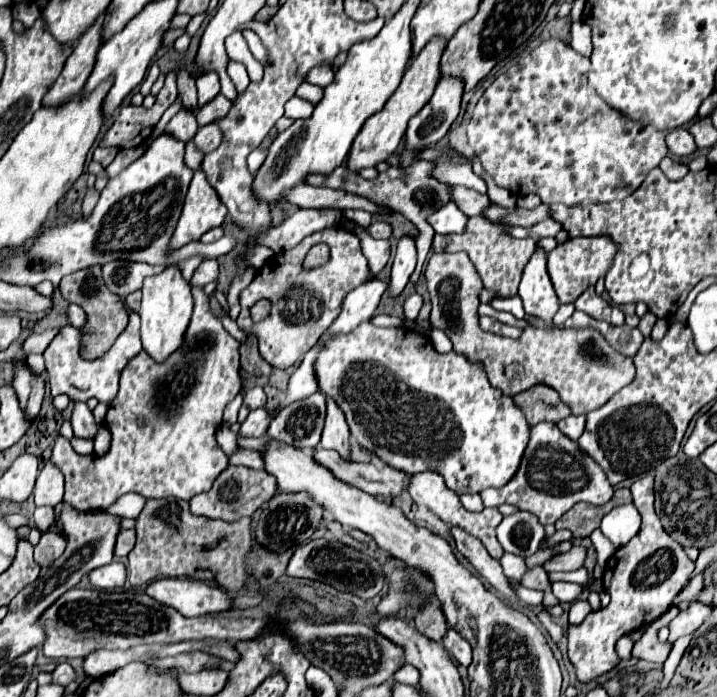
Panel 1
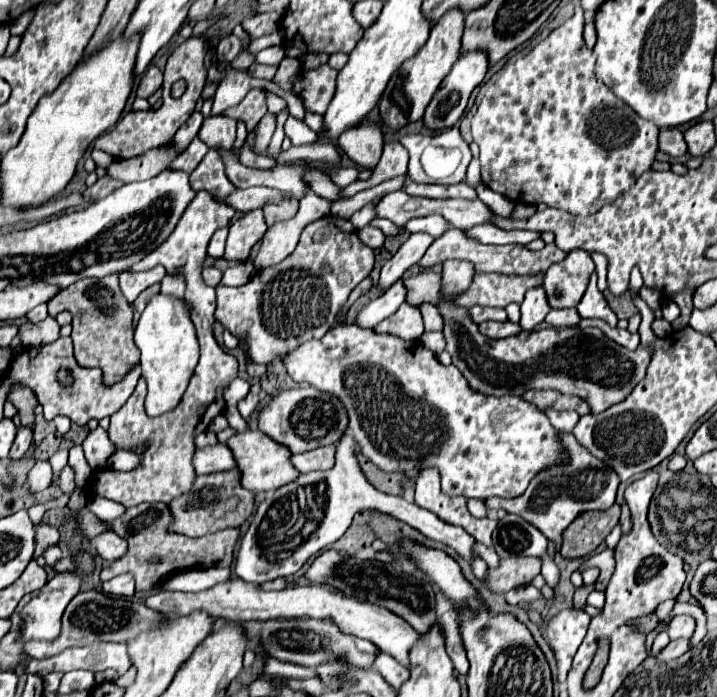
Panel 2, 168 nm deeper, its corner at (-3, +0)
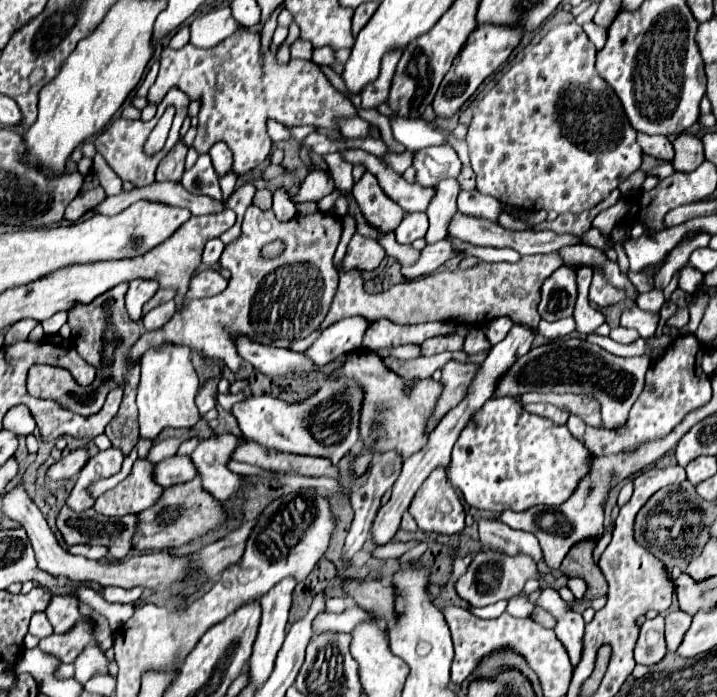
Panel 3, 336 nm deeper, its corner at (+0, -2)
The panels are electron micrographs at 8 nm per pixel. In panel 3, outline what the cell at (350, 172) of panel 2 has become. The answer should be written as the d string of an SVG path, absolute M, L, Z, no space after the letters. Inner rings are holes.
M312 170L306 180L302 182L300 190L296 196L290 196L290 200L294 204L300 204L300 202L308 202L308 200L320 200L322 196L330 194L334 190L334 182L330 178L328 172L322 172L322 170Z

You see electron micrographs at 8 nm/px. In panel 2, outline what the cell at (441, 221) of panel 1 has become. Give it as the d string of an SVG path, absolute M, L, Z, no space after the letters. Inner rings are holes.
M431 214L431 216L423 216L423 218L413 218L405 224L405 228L409 232L427 232L433 238L439 238L447 232L447 228L451 228L451 224L439 216L439 214Z

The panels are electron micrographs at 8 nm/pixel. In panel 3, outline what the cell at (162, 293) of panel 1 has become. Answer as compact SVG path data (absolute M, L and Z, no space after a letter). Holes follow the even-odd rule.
M166 344L160 350L150 350L140 360L140 386L138 386L138 422L140 436L156 440L164 428L192 428L202 420L194 398L198 394L198 376L192 368L190 348Z

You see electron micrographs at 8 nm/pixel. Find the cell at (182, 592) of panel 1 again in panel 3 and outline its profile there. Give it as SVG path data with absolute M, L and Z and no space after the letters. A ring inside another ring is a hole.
M352 606L342 614L330 614L330 612L322 612L316 622L314 622L314 630L316 632L352 632L354 626L362 620L368 620L368 612Z

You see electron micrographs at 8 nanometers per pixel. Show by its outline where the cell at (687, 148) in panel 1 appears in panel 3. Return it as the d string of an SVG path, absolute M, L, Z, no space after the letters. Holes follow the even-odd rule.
M638 134L636 142L640 144L642 152L656 158L656 160L664 160L664 162L670 162L672 156L674 156L674 150L672 150L672 144L668 138L664 136L648 136L648 134Z

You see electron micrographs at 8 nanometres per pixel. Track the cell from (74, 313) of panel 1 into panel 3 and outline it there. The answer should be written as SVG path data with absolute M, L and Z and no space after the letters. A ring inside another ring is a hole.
M58 312L56 316L44 320L44 322L42 322L44 334L46 334L46 336L56 336L58 330L62 328L62 324L66 324L66 320L68 320L68 314L66 314L66 312Z

